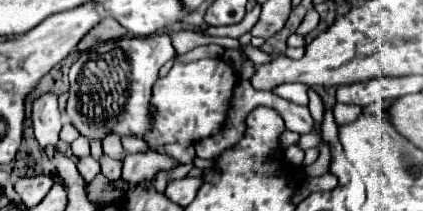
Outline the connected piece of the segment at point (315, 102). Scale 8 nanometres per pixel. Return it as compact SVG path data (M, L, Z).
M309 90L309 110L311 110L311 114L315 116L315 122L317 122L317 132L319 132L319 124L321 124L321 120L323 120L323 104L321 104L321 98L313 92L313 90Z

